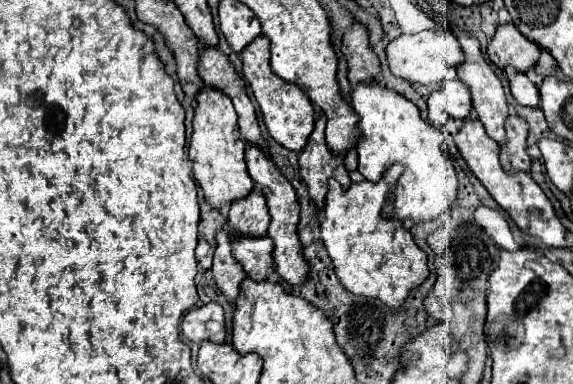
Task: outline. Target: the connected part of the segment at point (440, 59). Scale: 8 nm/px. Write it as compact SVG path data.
M430 29L430 31L420 31L414 35L400 35L392 39L386 45L386 57L392 75L402 77L412 83L420 85L430 85L430 83L440 83L444 79L442 67L456 67L462 63L462 49L458 45L456 35L448 33L446 29Z

